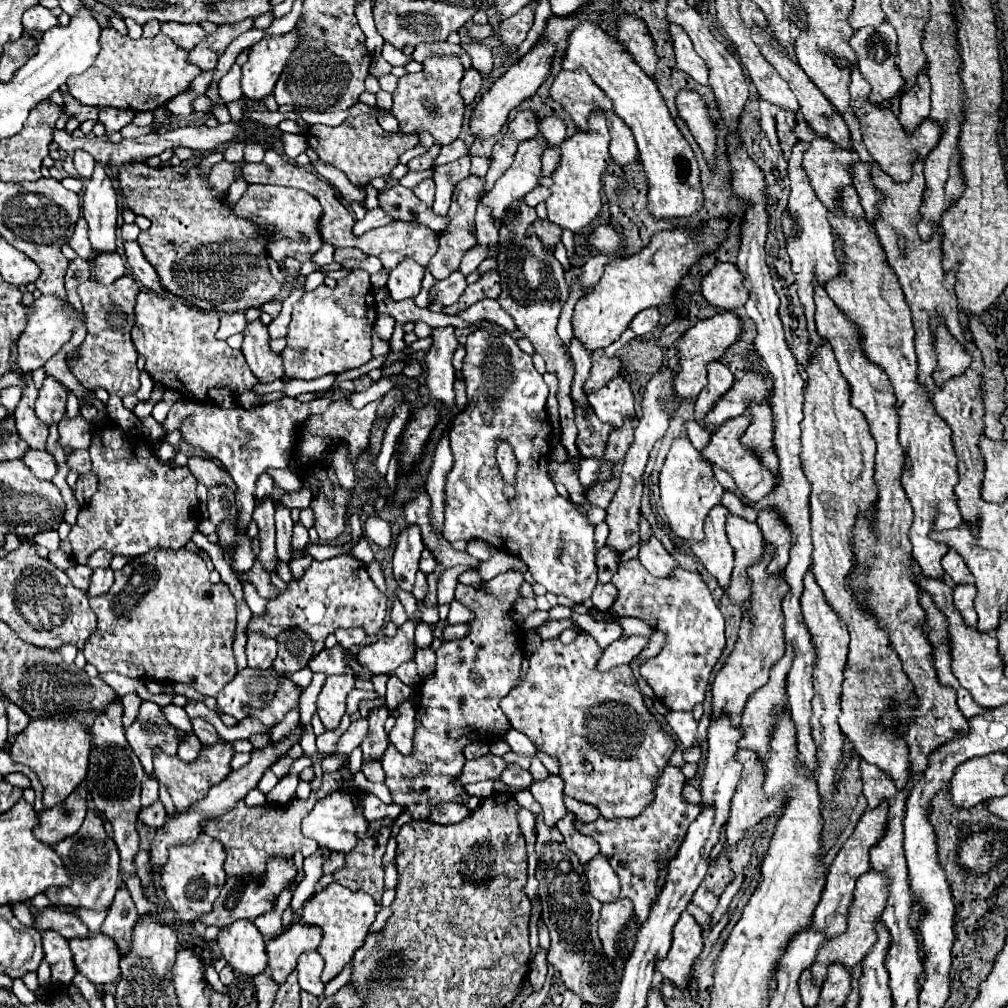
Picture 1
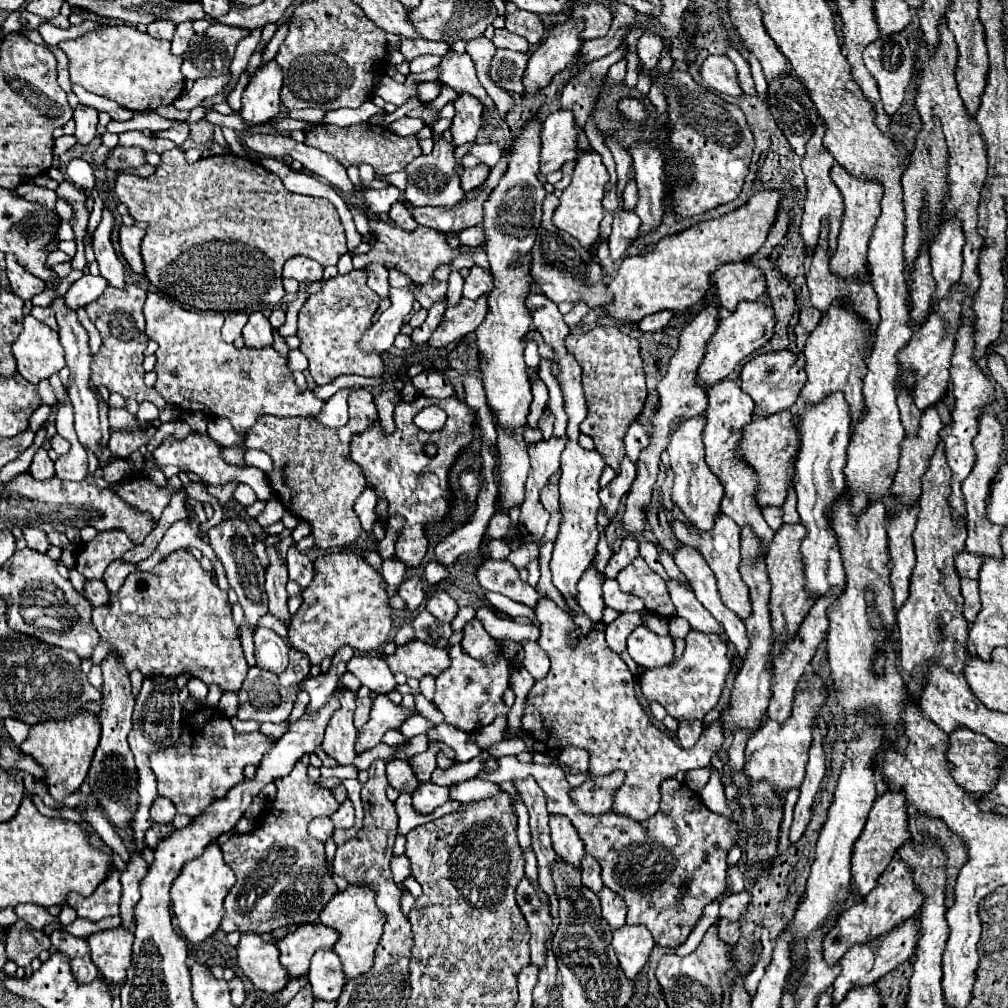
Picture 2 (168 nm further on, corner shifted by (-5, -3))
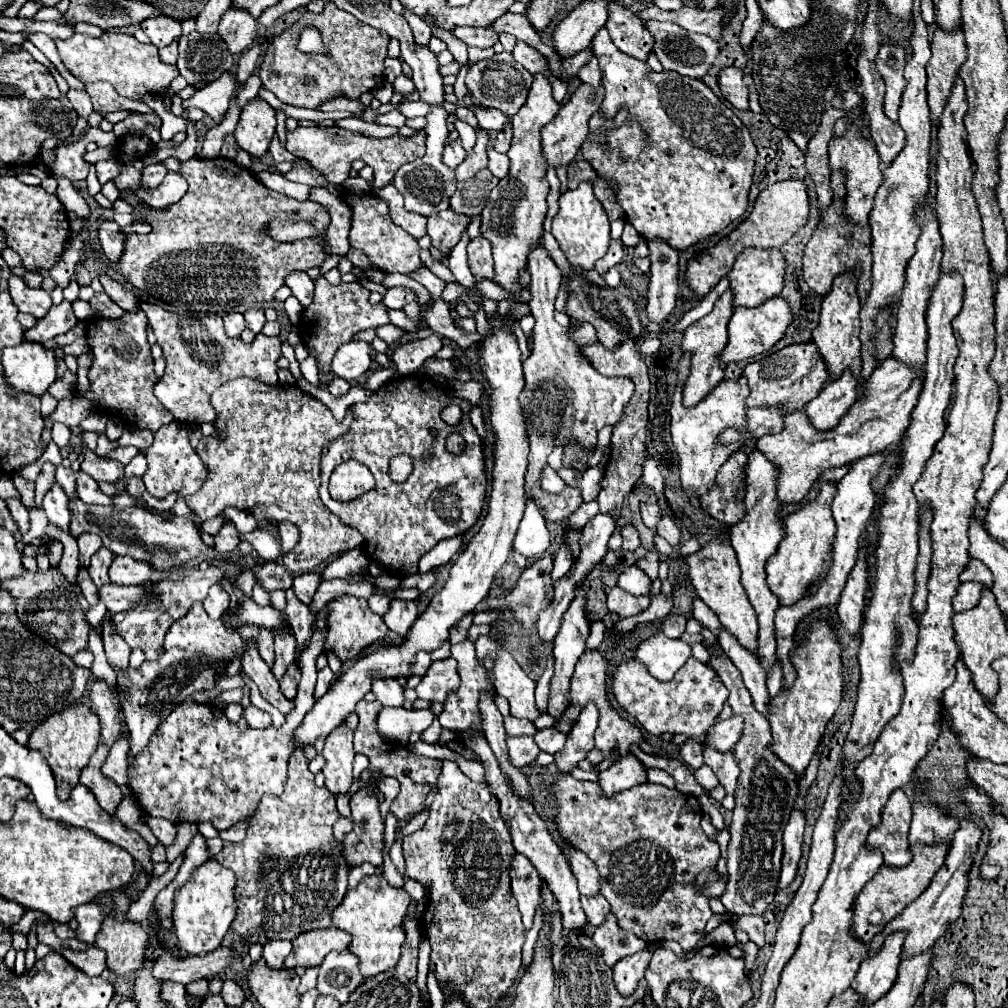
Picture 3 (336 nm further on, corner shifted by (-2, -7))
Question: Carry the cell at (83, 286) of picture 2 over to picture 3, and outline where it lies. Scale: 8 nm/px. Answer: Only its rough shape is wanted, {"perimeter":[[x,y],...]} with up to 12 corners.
{"perimeter":[[72,304],[52,306],[24,340],[46,342],[78,324]]}

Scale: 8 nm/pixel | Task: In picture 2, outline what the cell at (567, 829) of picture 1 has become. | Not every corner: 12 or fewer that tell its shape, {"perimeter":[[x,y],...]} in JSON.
{"perimeter":[[583,854],[583,884],[593,892],[603,888],[599,860]]}

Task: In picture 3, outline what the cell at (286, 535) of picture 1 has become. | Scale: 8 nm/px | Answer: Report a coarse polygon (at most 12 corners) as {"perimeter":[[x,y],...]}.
{"perimeter":[[316,572],[294,578],[294,592],[310,604],[320,586]]}

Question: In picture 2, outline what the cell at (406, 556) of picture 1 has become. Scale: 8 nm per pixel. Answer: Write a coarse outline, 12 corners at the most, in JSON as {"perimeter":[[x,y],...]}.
{"perimeter":[[409,576],[399,586],[399,596],[409,610],[417,610],[425,598],[419,576]]}

